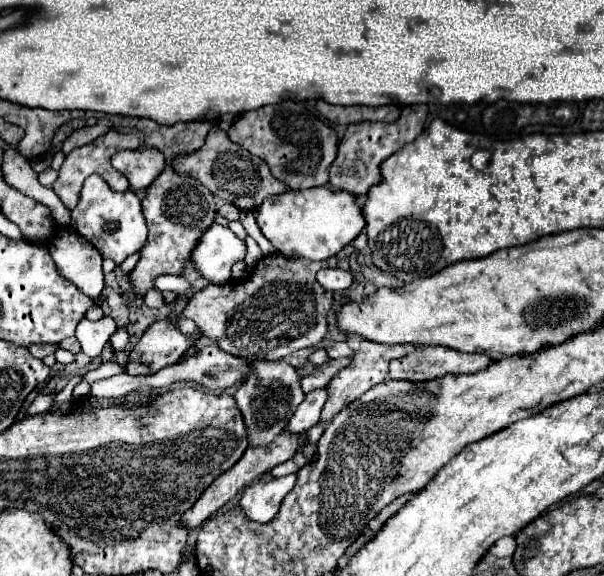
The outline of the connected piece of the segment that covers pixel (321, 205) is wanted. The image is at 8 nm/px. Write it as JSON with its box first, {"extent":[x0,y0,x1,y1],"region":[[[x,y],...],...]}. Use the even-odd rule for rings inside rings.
{"extent":[255,184,365,260],"region":[[[329,184],[309,190],[287,190],[285,194],[271,196],[255,212],[263,236],[285,258],[327,260],[335,256],[345,244],[359,236],[365,226],[361,208],[355,204],[353,194],[335,190]]]}

